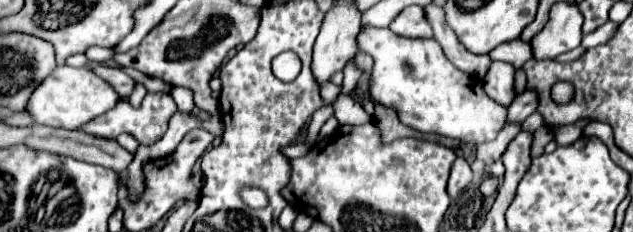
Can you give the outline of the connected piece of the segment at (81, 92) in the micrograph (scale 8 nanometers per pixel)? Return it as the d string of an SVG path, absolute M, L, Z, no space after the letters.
M64 66L64 68L56 68L56 72L52 72L52 76L48 76L48 80L40 84L40 88L36 88L32 100L28 102L28 112L32 112L36 124L74 130L94 120L96 116L102 116L104 112L112 110L118 104L118 100L120 96L112 88L112 84L96 76L92 68Z

